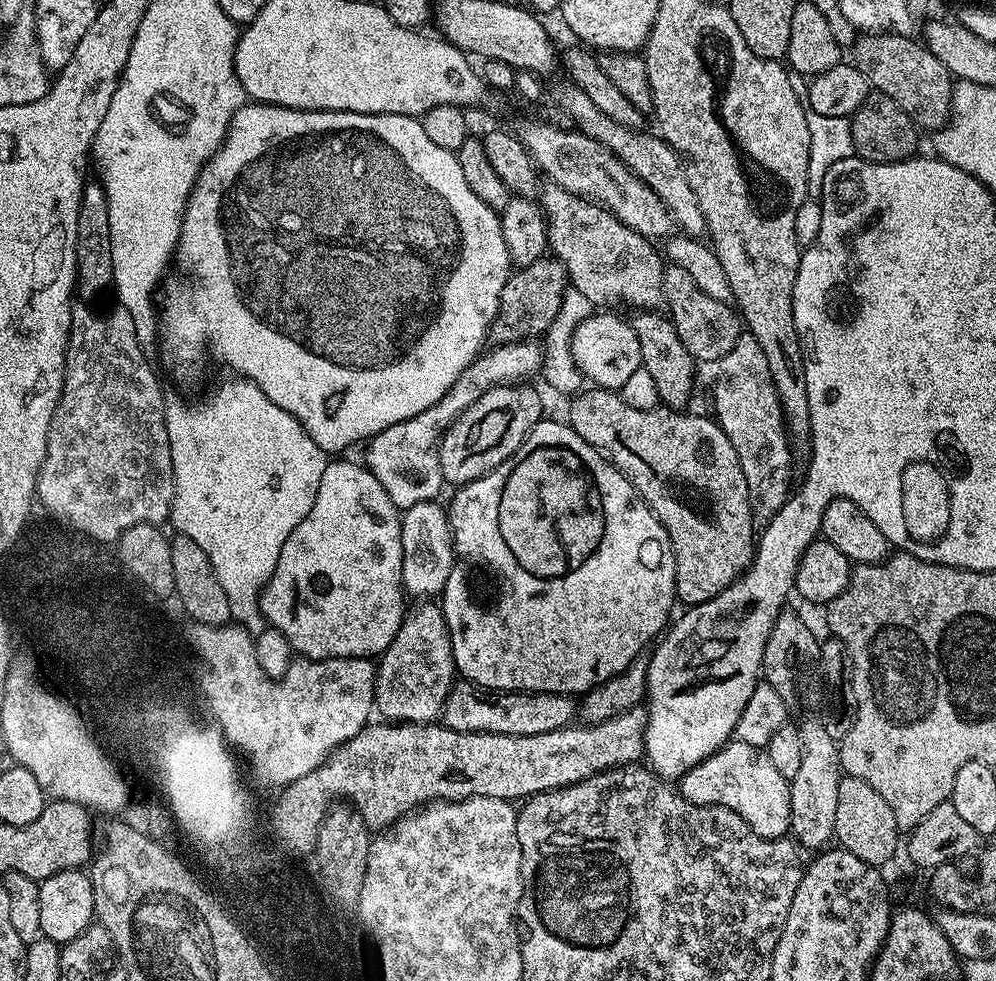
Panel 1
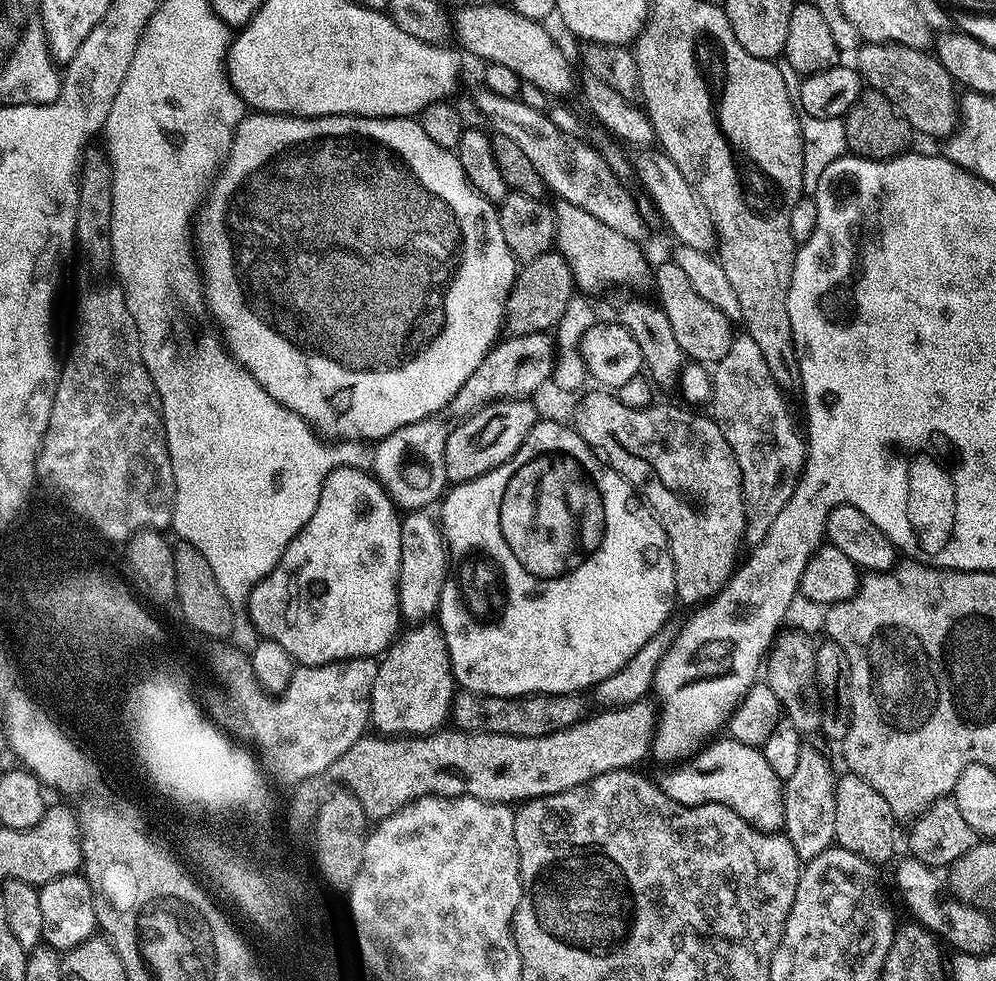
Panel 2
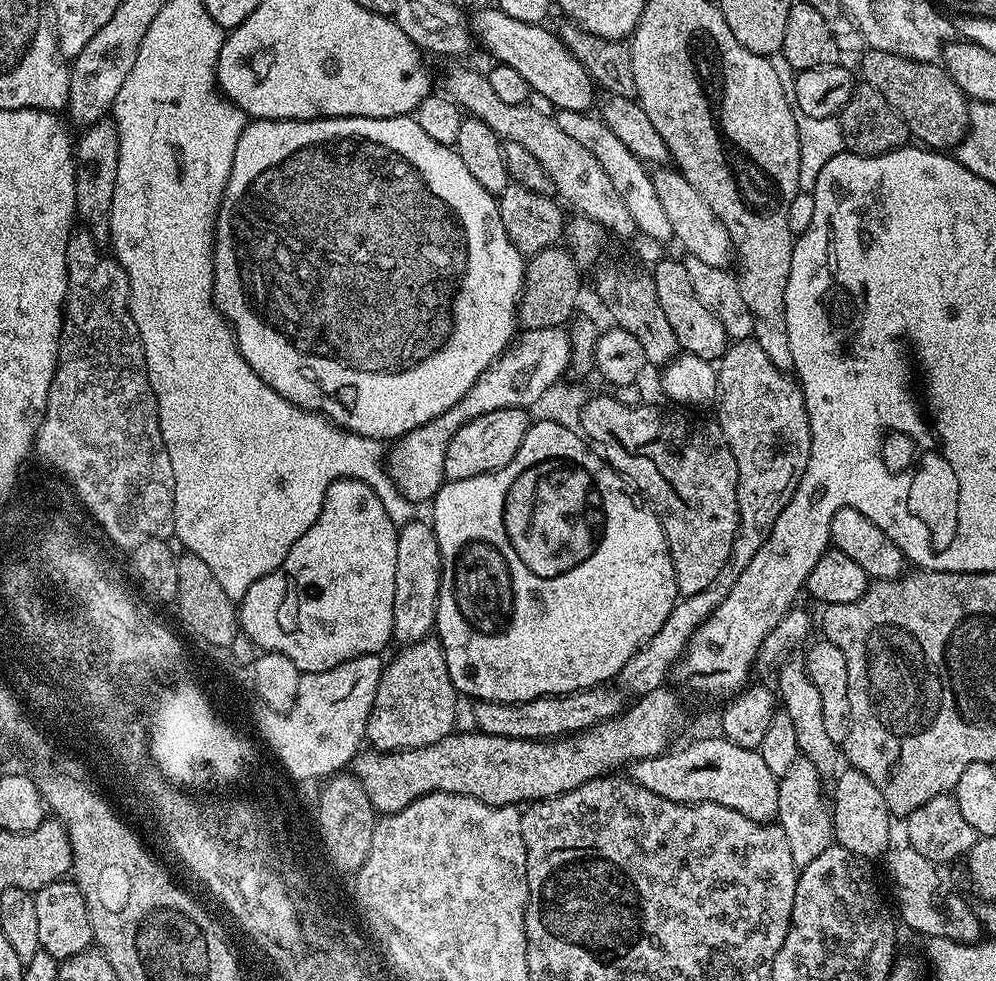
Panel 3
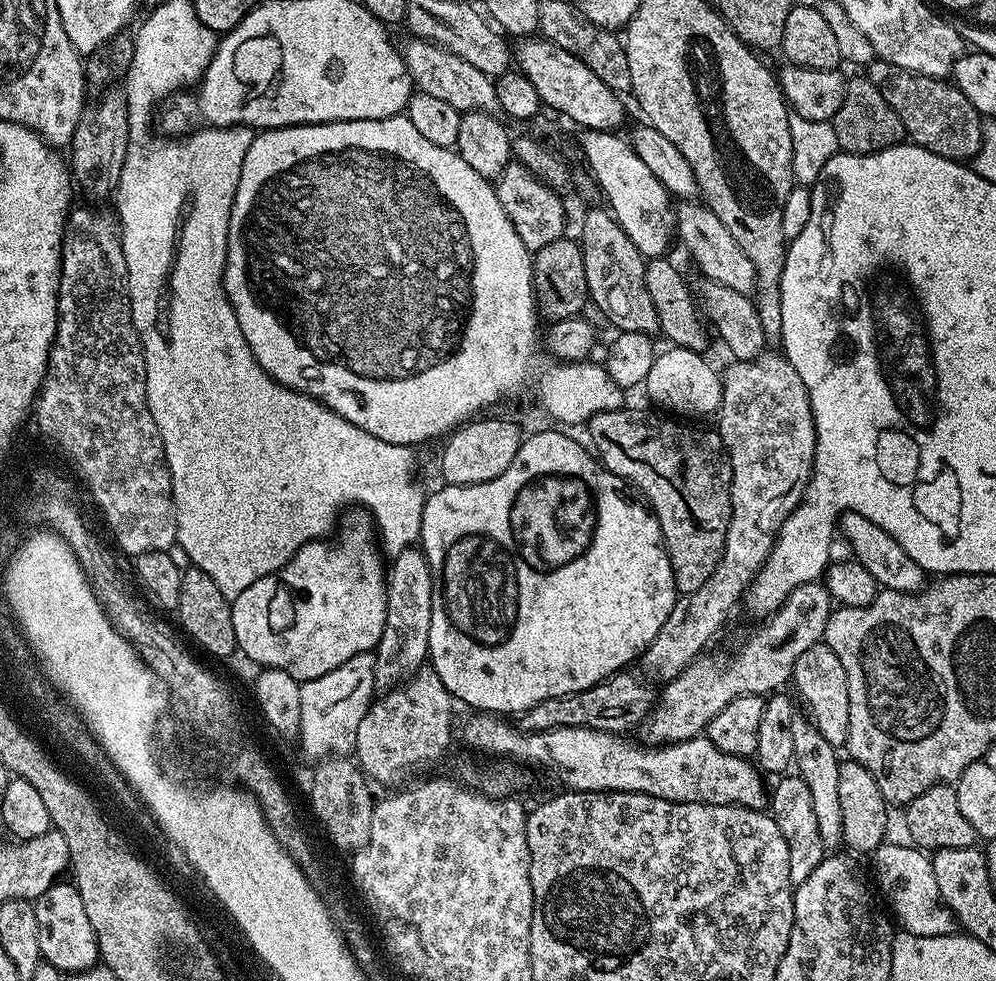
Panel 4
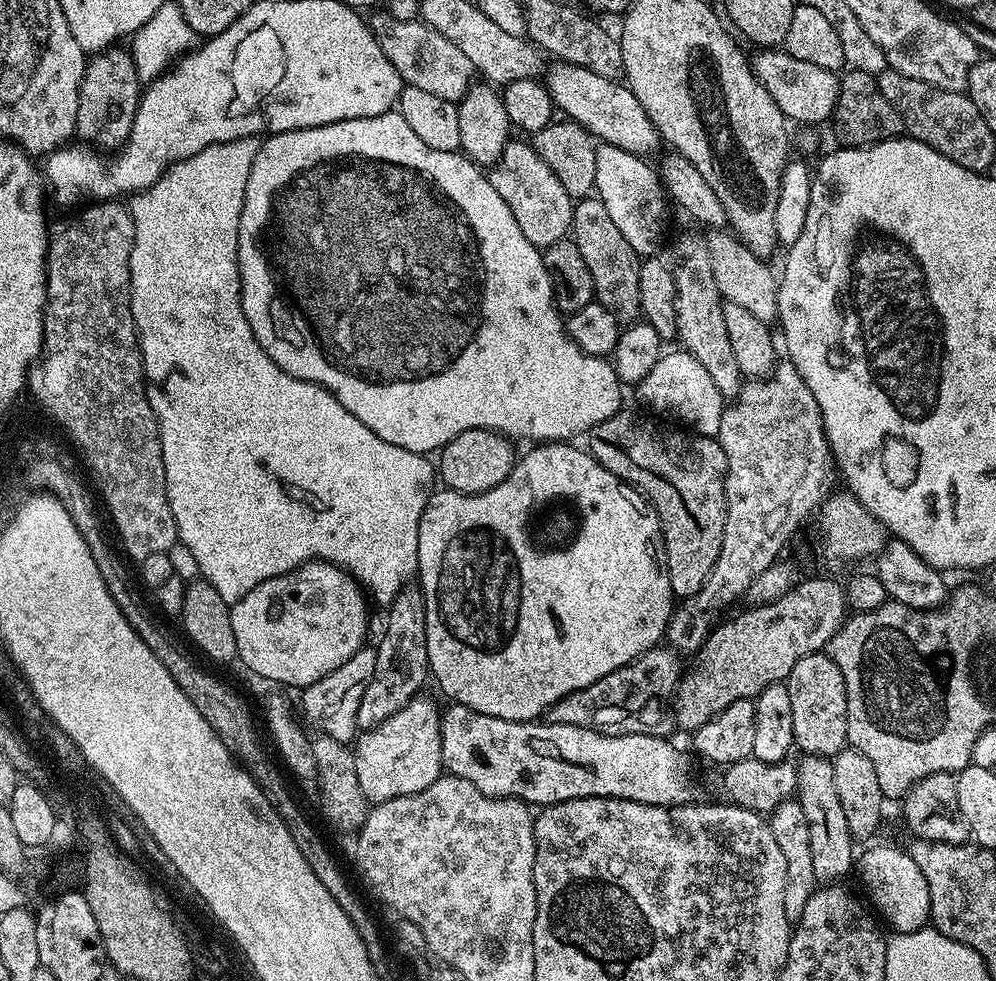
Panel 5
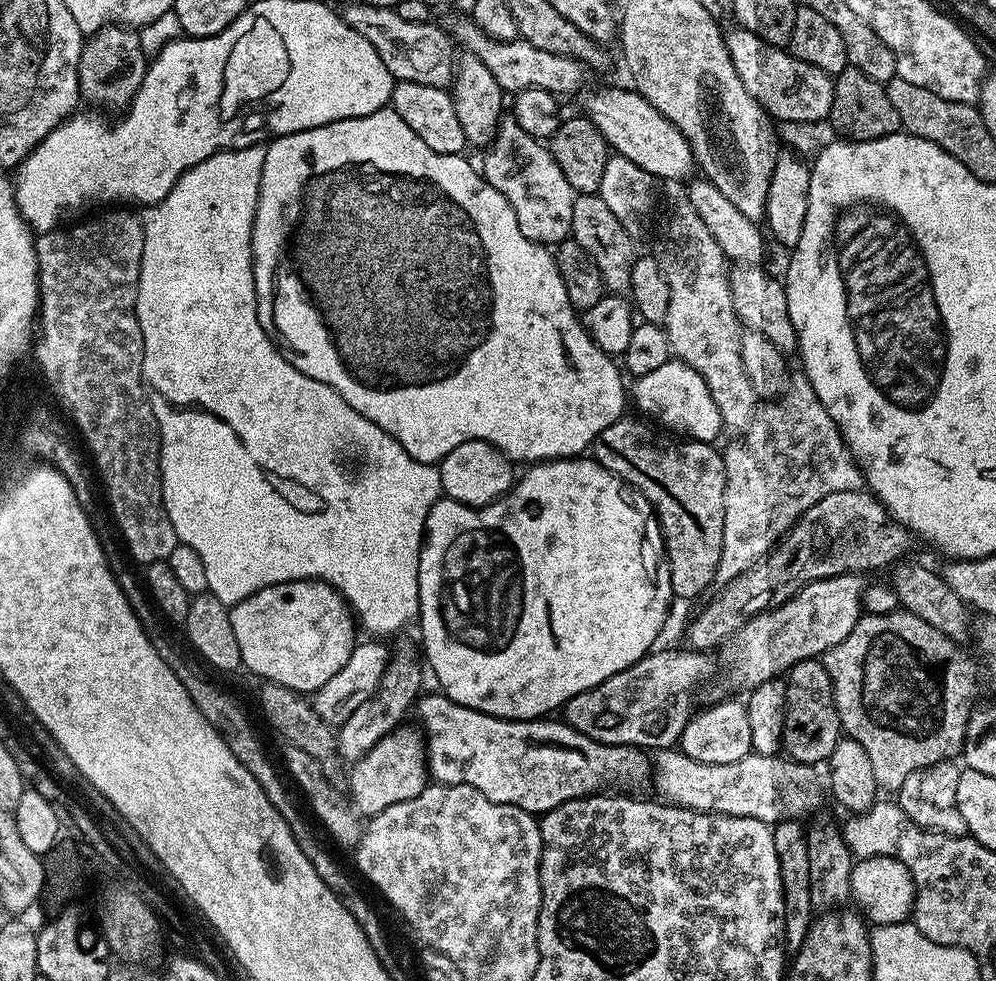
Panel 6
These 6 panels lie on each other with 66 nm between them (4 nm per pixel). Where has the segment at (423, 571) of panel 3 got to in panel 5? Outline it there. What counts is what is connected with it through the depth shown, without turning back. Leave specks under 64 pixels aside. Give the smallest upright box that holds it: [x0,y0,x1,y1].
[356,586,430,730]

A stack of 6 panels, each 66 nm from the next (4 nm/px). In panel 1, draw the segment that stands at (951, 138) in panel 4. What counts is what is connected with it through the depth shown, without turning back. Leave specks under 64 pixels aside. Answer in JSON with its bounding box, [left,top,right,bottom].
[854,32,954,130]

